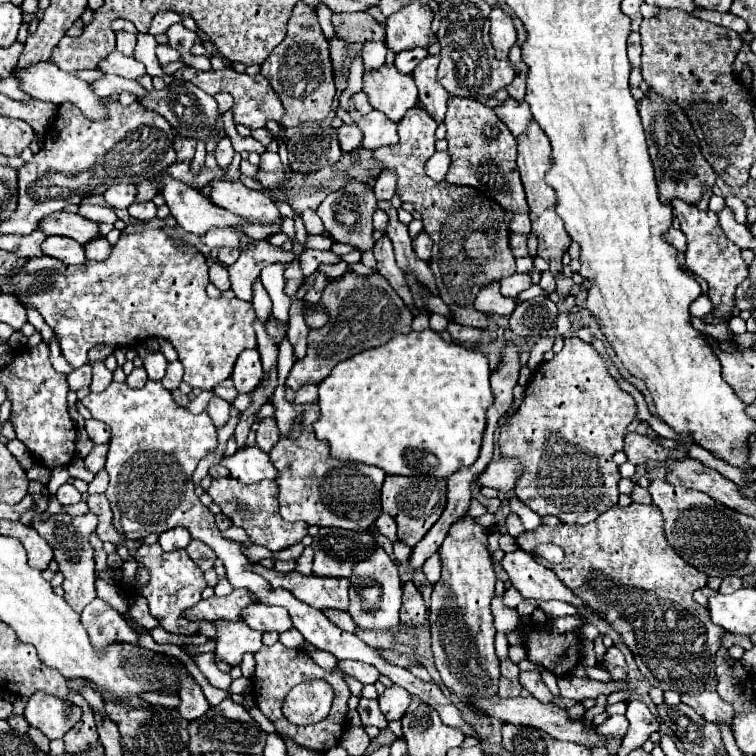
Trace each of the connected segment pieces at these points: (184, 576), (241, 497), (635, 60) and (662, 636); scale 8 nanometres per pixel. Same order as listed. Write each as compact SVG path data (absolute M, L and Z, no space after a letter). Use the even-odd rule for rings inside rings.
M142 544L136 560L150 570L150 582L146 586L140 586L140 582L134 580L132 590L134 590L134 594L144 594L144 598L148 600L148 606L150 606L150 614L160 622L160 626L166 632L196 634L198 628L202 626L202 622L186 620L182 614L184 614L186 608L192 608L194 604L198 604L202 600L202 592L206 588L206 582L204 582L204 574L188 558L186 550L162 552L162 548L158 548L156 544L152 544L152 546Z
M214 478L208 488L210 498L214 504L220 506L220 510L232 520L234 526L240 526L246 530L252 544L264 546L272 552L284 550L292 544L302 542L302 538L308 534L308 524L304 522L286 522L278 514L278 484L276 480L262 480L256 484L242 484L236 478Z
M632 32L628 36L628 58L630 58L630 64L632 66L640 66L641 64L641 37L638 32Z
M632 502L626 508L620 508L614 504L610 510L600 514L594 522L586 526L538 526L534 530L526 530L518 538L518 546L524 552L532 552L538 544L558 544L564 550L564 560L560 564L550 564L544 558L536 558L542 566L554 570L558 578L582 600L592 604L596 612L604 616L604 620L622 636L624 644L630 648L630 652L636 658L636 664L644 678L652 686L660 686L662 690L678 692L682 702L694 708L700 716L704 716L710 722L720 724L732 724L734 710L730 704L726 704L718 692L716 692L716 676L714 676L714 656L720 648L720 640L724 636L724 628L716 626L710 620L710 614L704 606L696 604L692 600L694 590L706 586L704 572L692 568L688 562L680 560L680 556L668 548L668 542L664 538L664 522L660 510L650 504L636 504ZM622 588L634 588L634 596L622 596Z

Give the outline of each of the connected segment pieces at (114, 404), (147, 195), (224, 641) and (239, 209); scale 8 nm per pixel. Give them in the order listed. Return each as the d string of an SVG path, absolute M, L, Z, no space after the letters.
M148 380L144 388L130 388L126 382L112 382L104 392L90 392L80 400L92 414L92 418L110 426L110 450L106 460L106 470L110 474L110 486L106 498L110 500L114 518L112 524L120 534L162 534L176 526L182 526L190 532L194 540L210 546L216 556L226 566L226 576L234 588L248 588L260 602L284 606L294 622L294 628L320 650L334 654L338 660L358 660L372 664L380 674L390 678L394 684L406 688L410 694L418 696L422 702L430 704L442 718L444 724L450 724L464 732L466 736L476 736L470 724L464 724L458 708L442 694L434 682L420 682L406 668L388 664L376 648L370 648L356 634L336 628L318 608L312 608L296 600L288 590L272 590L266 580L250 572L248 558L240 552L240 546L232 540L224 540L216 528L214 514L202 506L194 494L192 474L198 462L216 448L216 428L206 412L190 414L186 408L178 406L172 400L172 394L162 386L162 382Z
M152 180L140 182L138 186L138 194L136 194L136 202L150 202L156 196L156 186L152 184Z
M216 620L216 658L228 662L230 666L240 666L242 656L246 652L258 652L262 648L262 634L258 630L248 628L242 620L226 622Z
M212 180L208 198L212 204L230 210L242 218L256 220L262 224L272 224L280 218L278 206L268 200L262 192L246 188L242 182L230 180Z

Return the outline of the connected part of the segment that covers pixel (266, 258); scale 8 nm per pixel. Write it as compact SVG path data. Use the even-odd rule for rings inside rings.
M258 240L254 248L246 248L236 260L236 264L228 268L236 298L244 302L252 302L254 282L260 278L260 270L274 262L280 262L284 268L288 268L294 260L296 260L294 252L286 252L282 248L270 246L266 240Z

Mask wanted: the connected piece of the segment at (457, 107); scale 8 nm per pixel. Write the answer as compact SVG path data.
M450 96L444 124L450 154L450 170L446 174L446 182L456 186L472 186L496 200L508 212L528 212L524 186L516 166L516 138L494 114L494 110L486 108L474 98Z

